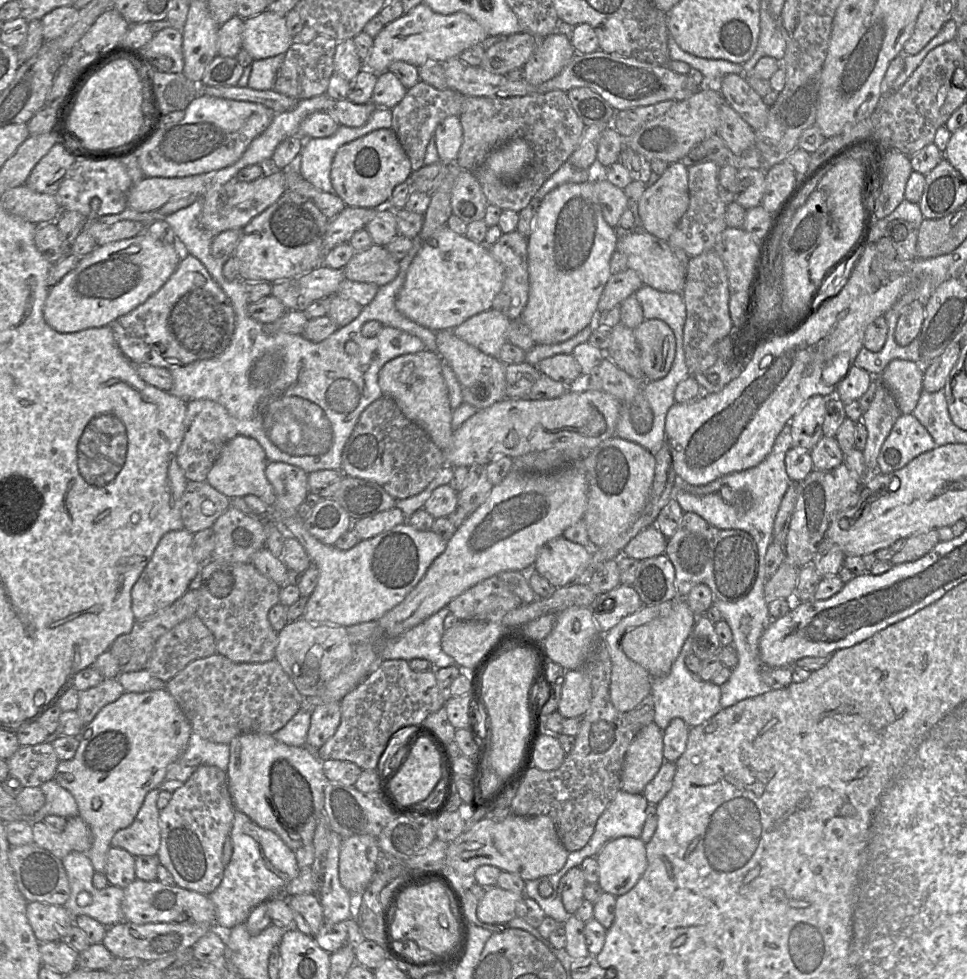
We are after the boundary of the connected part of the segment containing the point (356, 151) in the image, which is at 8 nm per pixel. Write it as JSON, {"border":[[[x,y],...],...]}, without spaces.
{"border":[[[378,129],[341,146],[332,161],[330,178],[336,194],[346,206],[382,208],[393,189],[411,175],[410,159],[392,129]]]}

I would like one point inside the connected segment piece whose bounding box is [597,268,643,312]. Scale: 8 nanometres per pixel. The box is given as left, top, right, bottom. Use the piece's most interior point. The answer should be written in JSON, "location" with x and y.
{"location":[621,285]}

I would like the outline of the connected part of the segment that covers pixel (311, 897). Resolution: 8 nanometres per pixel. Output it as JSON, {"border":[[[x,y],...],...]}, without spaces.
{"border":[[[299,894],[286,897],[294,915],[294,927],[315,937],[324,923],[323,909],[317,894]]]}

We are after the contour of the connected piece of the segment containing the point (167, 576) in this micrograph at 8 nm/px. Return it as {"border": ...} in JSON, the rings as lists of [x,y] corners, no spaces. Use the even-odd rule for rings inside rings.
{"border":[[[186,529],[170,531],[160,539],[151,559],[131,590],[131,609],[136,620],[154,615],[188,590],[188,585],[202,565],[193,556],[192,541],[193,534]]]}

